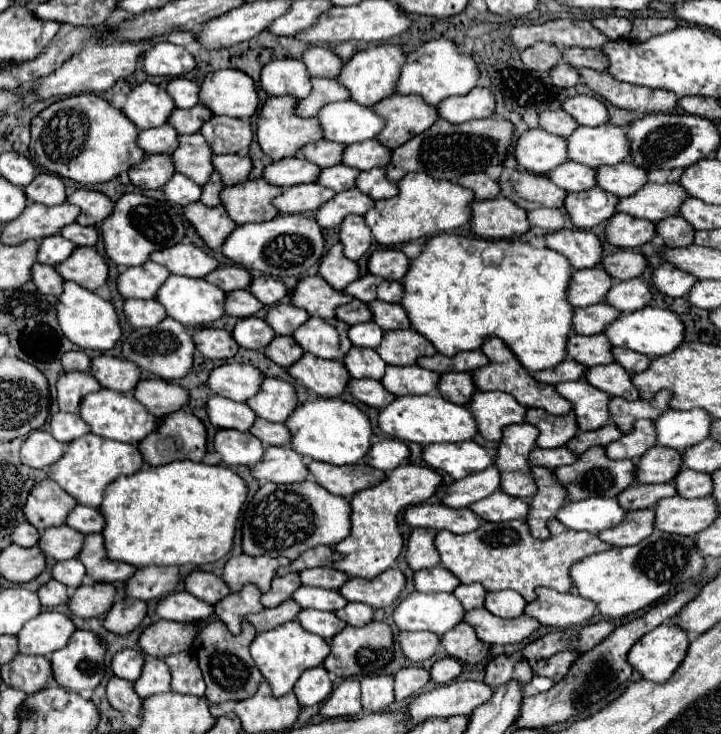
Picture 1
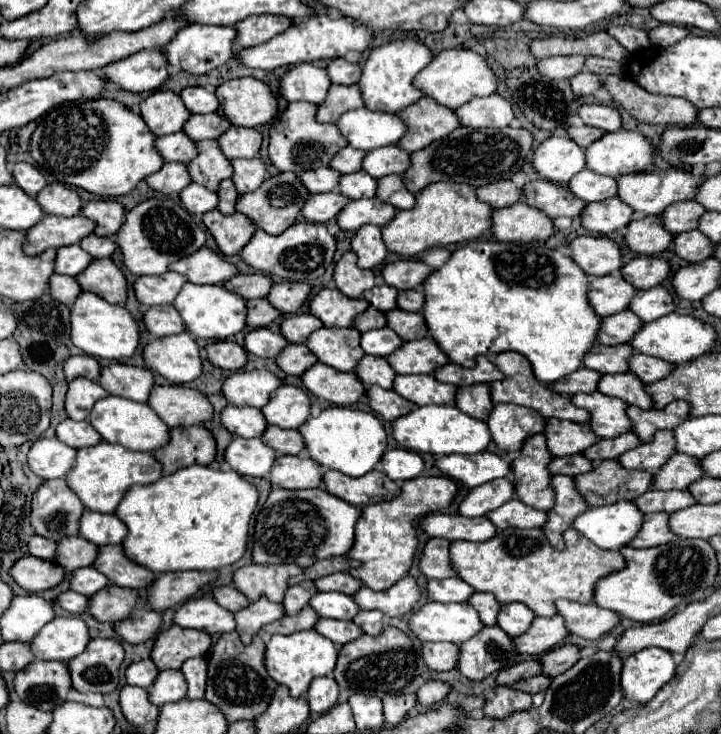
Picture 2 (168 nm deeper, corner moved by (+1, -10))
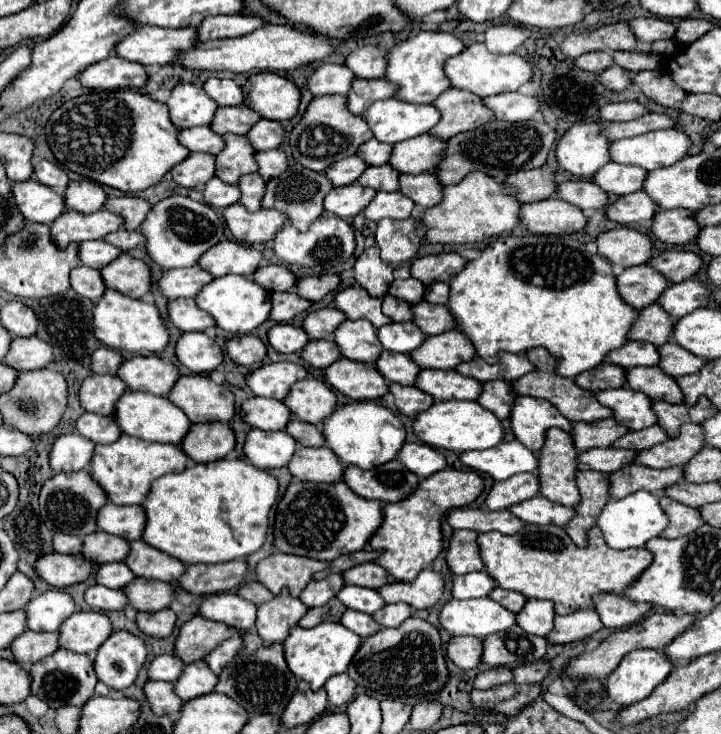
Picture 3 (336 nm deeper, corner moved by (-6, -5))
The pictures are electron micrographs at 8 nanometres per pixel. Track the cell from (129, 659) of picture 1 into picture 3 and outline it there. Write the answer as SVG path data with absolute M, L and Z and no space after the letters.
M158 655L148 665L148 679L152 681L176 681L184 669L184 663L174 655Z

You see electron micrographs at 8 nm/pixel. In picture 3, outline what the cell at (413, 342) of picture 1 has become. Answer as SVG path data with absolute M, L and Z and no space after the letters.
M458 329L446 331L442 335L426 337L420 349L414 349L410 357L420 369L454 369L462 361L474 357L474 347L466 335Z

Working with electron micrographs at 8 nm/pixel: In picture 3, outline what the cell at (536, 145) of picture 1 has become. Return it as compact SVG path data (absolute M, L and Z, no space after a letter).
M576 123L556 143L556 161L570 175L592 177L602 165L606 165L610 161L608 143L610 141L600 135L600 125L598 123Z

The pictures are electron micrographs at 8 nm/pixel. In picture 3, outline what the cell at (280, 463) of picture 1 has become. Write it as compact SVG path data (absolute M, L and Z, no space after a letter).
M300 447L288 463L292 477L314 483L334 483L342 477L342 465L328 447Z

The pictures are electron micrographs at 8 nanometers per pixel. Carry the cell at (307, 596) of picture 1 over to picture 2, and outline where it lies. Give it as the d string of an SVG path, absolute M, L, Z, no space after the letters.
M319 592L309 602L313 610L323 618L337 618L337 620L353 620L359 612L353 596L339 594L339 592Z

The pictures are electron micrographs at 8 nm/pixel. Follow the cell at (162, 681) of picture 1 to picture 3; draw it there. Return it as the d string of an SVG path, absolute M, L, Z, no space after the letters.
M196 661L184 667L184 673L180 675L180 681L174 683L174 689L182 701L188 701L188 699L212 693L216 681L218 679L208 669L208 665L204 661Z

